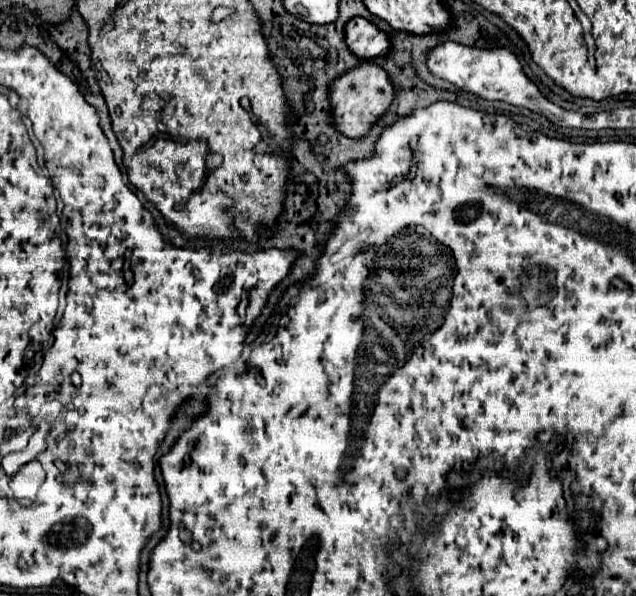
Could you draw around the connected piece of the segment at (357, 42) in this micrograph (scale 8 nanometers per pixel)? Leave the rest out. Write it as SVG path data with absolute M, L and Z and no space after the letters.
M352 17L346 23L346 45L358 59L374 59L386 55L390 41L374 23L364 17Z

